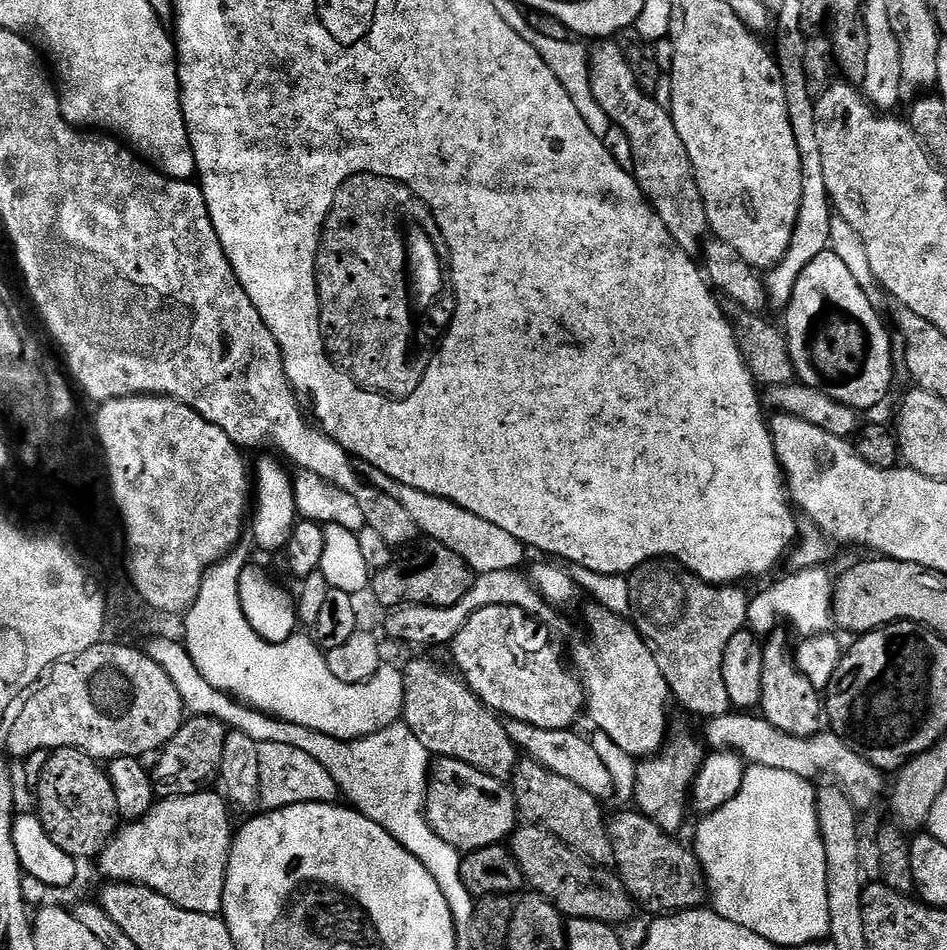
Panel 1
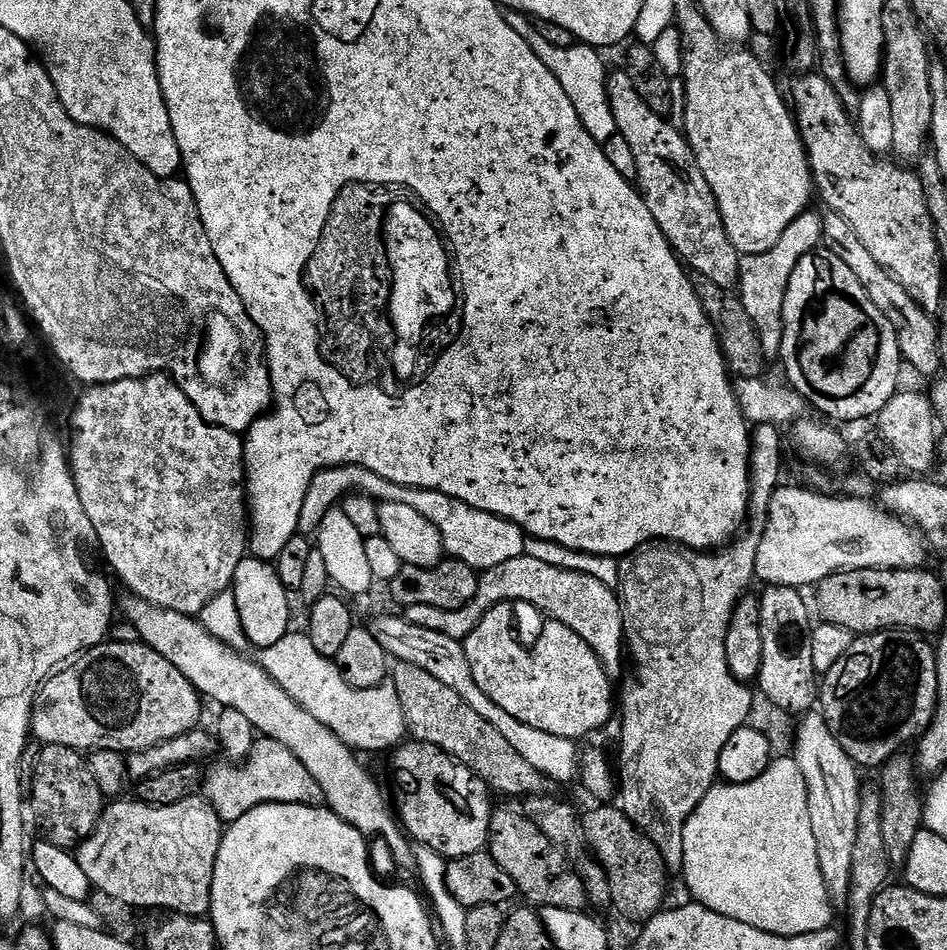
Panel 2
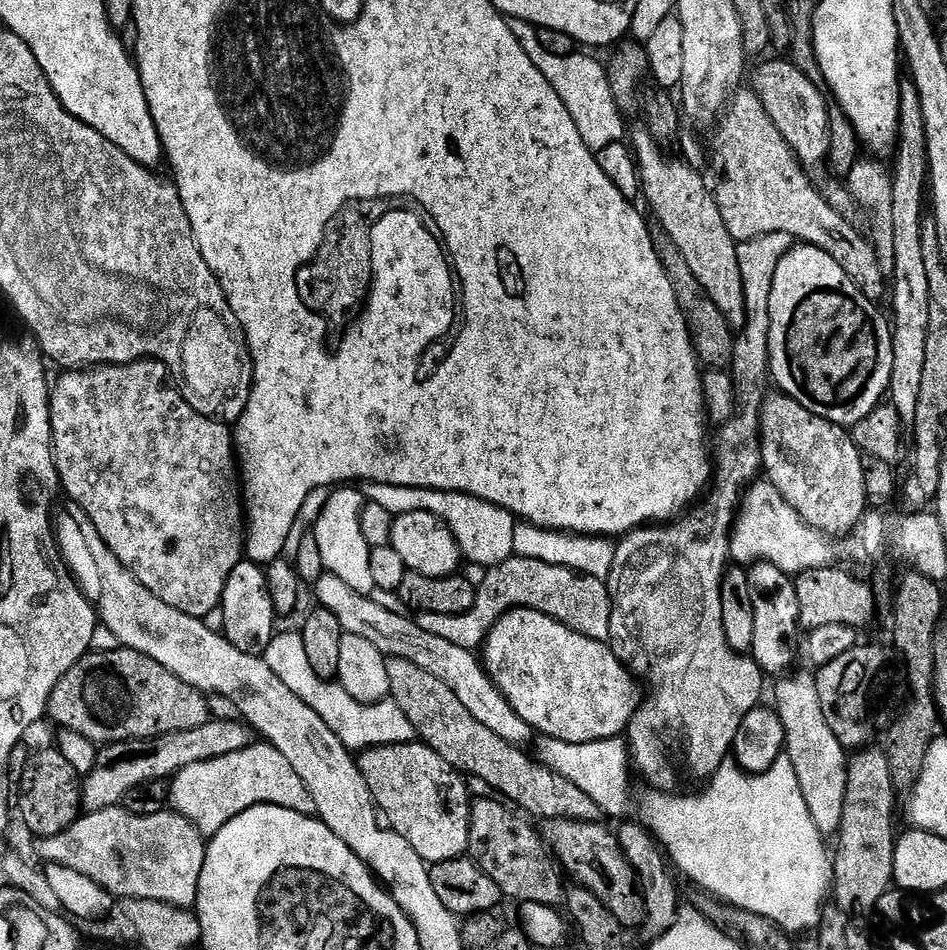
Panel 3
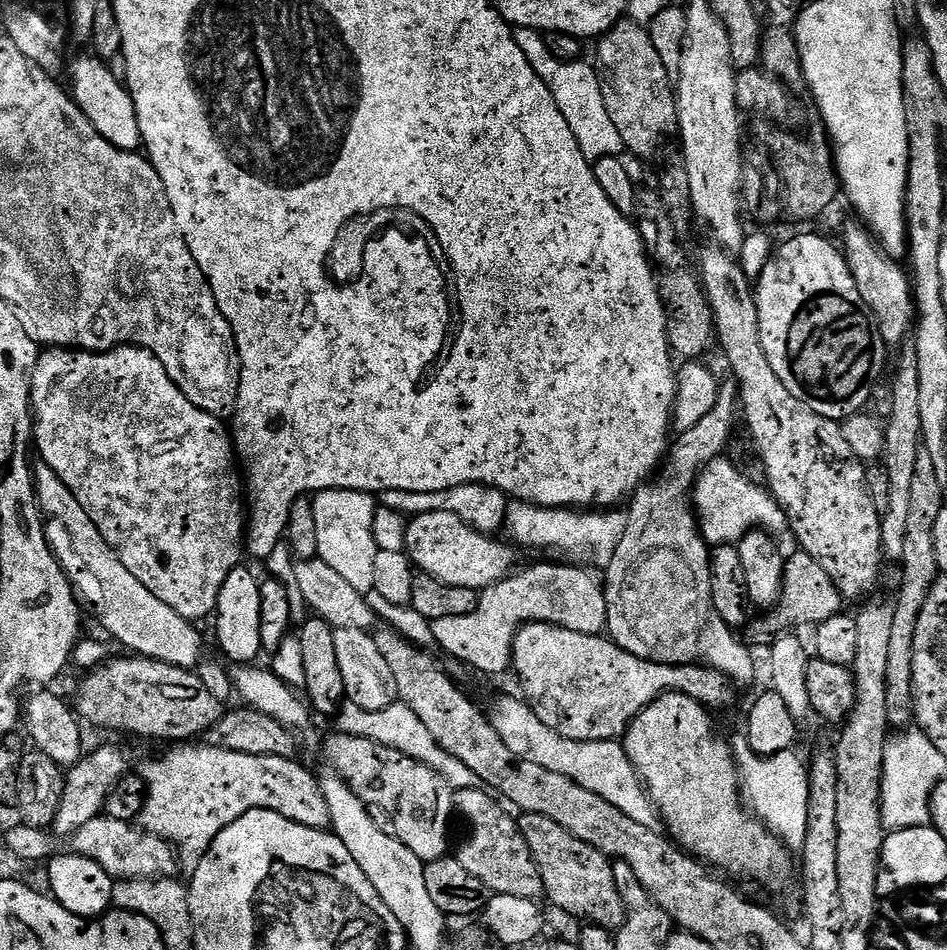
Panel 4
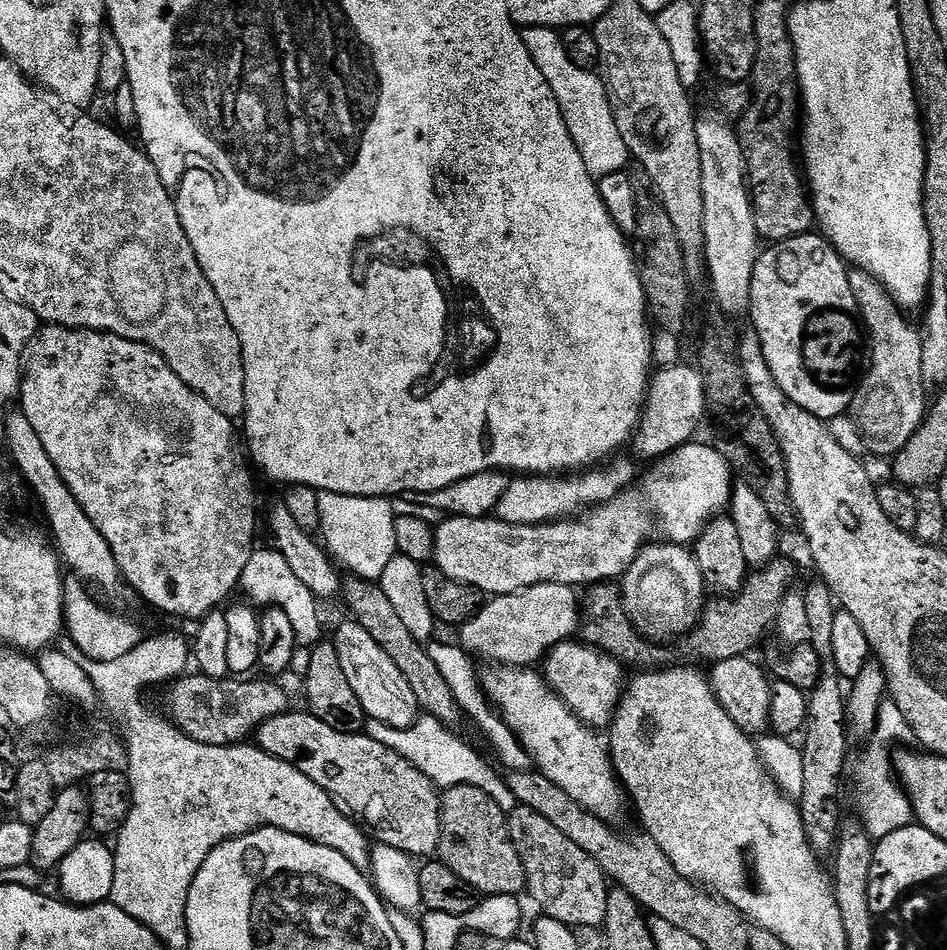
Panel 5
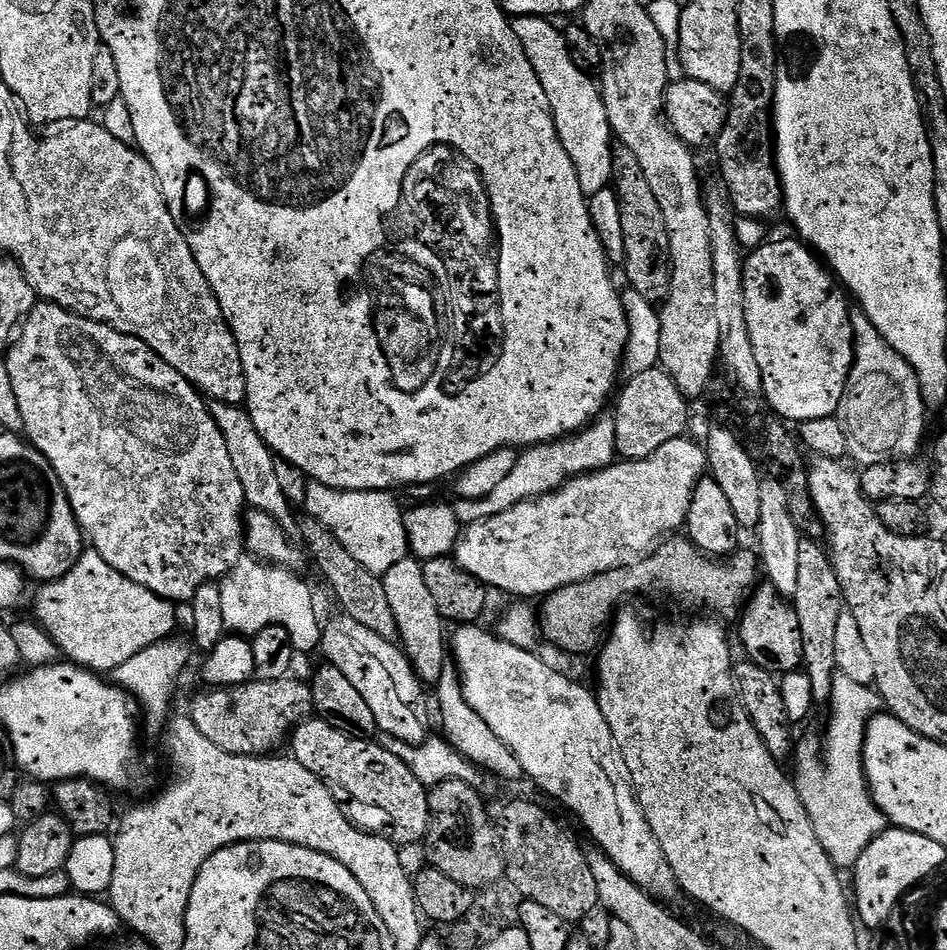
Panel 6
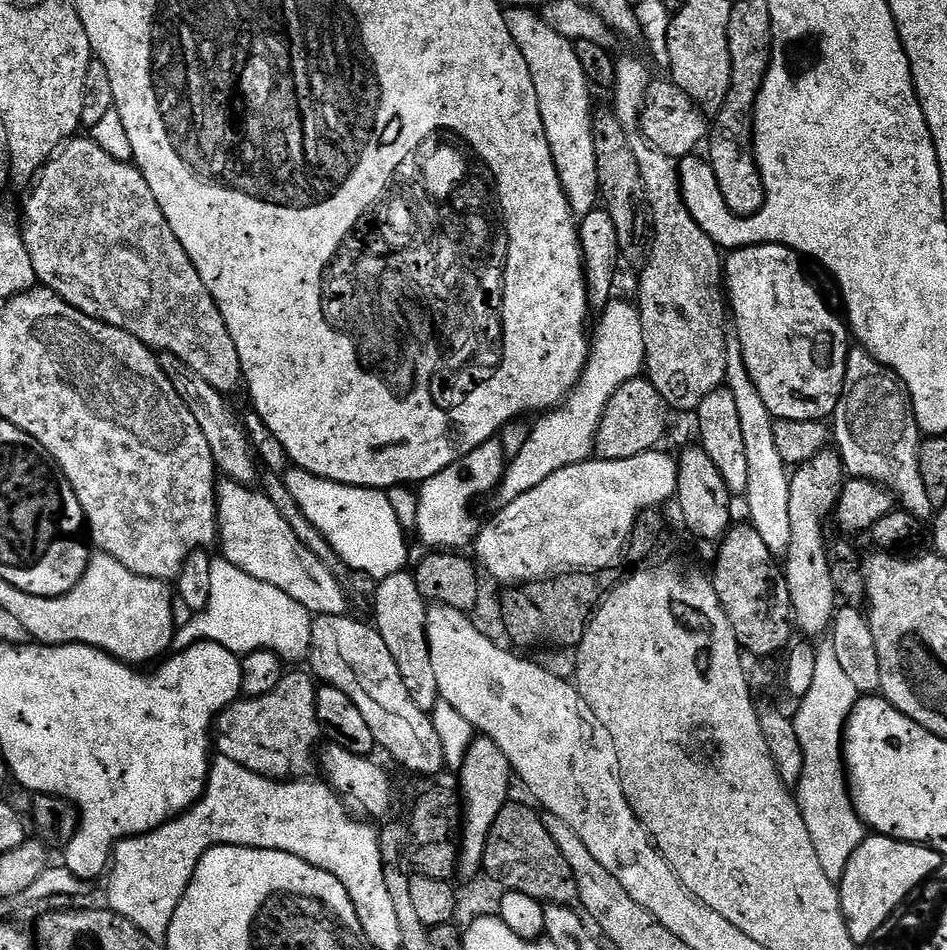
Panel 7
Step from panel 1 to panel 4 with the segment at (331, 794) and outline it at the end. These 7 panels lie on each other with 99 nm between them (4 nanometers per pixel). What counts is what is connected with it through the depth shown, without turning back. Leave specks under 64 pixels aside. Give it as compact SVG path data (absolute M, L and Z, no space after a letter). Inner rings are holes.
M204 742L172 746L161 760L148 760L142 769L146 795L145 809L164 808L164 816L145 814L138 824L144 831L167 840L192 866L200 863L214 838L242 814L265 808L282 814L302 826L327 829L331 825L330 806L320 789L320 781L311 776L295 759L277 756L251 756L234 750L209 748Z

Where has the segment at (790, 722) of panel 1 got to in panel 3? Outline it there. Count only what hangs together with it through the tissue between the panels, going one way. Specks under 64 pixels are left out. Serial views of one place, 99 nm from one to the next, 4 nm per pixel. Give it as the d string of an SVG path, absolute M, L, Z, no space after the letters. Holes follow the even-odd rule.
M757 562L747 569L747 573L754 598L754 642L750 655L769 677L780 678L797 667L796 651L802 648L796 581L773 564Z

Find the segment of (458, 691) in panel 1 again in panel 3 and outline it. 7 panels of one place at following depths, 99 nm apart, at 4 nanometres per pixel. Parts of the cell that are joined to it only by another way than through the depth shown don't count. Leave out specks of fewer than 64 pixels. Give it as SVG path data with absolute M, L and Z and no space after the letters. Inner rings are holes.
M395 658L386 659L386 674L390 674L391 699L395 700L402 714L410 718L417 737L442 754L450 766L460 769L469 777L477 776L482 778L482 782L490 782L493 793L499 794L509 805L529 817L540 816L541 821L596 822L601 819L598 802L594 802L590 794L578 790L570 778L562 778L562 774L544 767L539 759L532 757L531 760L523 747L506 742L506 738L498 738L494 730L482 726L482 722L478 722L478 718L474 718L474 714L458 702L458 694L454 694L446 682L438 682L434 674L426 674L426 670L422 670L422 666L414 666L414 662Z

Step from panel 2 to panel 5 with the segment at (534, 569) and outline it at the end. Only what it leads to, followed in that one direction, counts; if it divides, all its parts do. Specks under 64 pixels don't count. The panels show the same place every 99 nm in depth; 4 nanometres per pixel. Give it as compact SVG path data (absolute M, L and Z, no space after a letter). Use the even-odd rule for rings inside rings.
M542 582L509 596L494 596L480 613L459 625L458 643L473 657L510 668L536 666L556 647L571 641L582 623L582 596L573 585Z

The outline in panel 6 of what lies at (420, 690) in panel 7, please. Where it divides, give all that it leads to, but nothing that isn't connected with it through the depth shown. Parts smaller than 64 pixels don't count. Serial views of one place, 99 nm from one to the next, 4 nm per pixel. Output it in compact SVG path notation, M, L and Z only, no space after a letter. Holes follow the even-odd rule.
M406 558L390 566L390 570L383 573L382 579L386 602L390 610L394 610L396 635L402 645L402 651L416 671L416 679L421 685L435 686L442 678L442 670L446 667L450 652L446 647L446 632L444 636L446 621L441 616L438 606L434 606L434 598L424 581L423 563L415 558Z

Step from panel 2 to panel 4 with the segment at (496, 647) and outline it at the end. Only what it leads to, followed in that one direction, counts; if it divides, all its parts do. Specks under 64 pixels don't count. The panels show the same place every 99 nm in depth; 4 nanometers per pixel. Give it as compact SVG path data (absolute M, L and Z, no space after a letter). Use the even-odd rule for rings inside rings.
M528 624L520 629L512 647L512 668L524 687L523 699L532 707L534 714L562 738L578 742L620 740L634 717L668 692L681 692L709 709L717 710L730 707L738 691L730 677L716 668L709 668L707 663L661 664L658 660L643 660L619 648L611 638L578 634L553 624Z

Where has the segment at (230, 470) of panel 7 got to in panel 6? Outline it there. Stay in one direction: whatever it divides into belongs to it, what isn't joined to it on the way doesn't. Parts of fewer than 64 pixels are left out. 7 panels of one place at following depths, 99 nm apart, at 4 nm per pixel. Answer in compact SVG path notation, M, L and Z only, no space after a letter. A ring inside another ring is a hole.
M213 401L209 408L215 424L222 430L226 438L230 458L234 461L234 470L238 473L238 479L242 481L242 490L247 507L257 512L270 514L270 518L274 518L278 522L280 529L289 538L299 537L298 516L297 513L292 513L295 512L294 505L288 501L286 494L282 494L280 483L278 483L278 474L274 471L277 457L268 449L266 442L254 429L253 420L250 418L247 409L239 405L216 401Z

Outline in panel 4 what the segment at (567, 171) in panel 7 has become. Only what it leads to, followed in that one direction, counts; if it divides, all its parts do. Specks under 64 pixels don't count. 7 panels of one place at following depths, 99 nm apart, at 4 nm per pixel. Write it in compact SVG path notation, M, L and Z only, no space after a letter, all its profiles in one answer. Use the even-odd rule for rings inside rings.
M516 28L515 33L518 46L522 46L530 66L534 66L538 78L546 82L546 86L552 91L554 102L558 102L558 110L562 110L566 122L570 122L570 130L574 130L574 138L586 159L595 162L607 156L620 156L625 147L622 134L618 134L618 126L614 126L604 97L606 88L601 73L585 62L554 58L554 54L550 54L547 39L534 28Z

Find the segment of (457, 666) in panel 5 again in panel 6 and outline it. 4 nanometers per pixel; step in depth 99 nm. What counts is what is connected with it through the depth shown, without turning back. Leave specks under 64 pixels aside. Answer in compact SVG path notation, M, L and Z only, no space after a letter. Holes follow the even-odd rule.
M444 667L442 678L434 686L434 692L436 704L440 707L440 724L444 727L442 735L448 741L448 745L458 754L462 754L462 758L466 758L485 773L493 772L500 780L521 779L520 763L518 758L514 758L510 746L506 746L506 742L502 742L502 738L498 738L498 734L494 734L494 730L490 730L486 722L482 722L482 718L475 713L470 702L466 702L455 667Z

